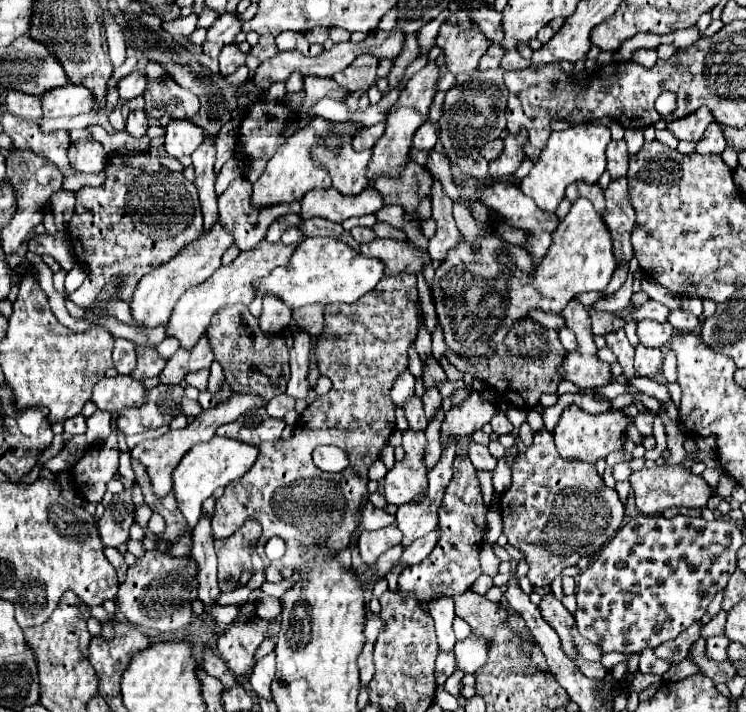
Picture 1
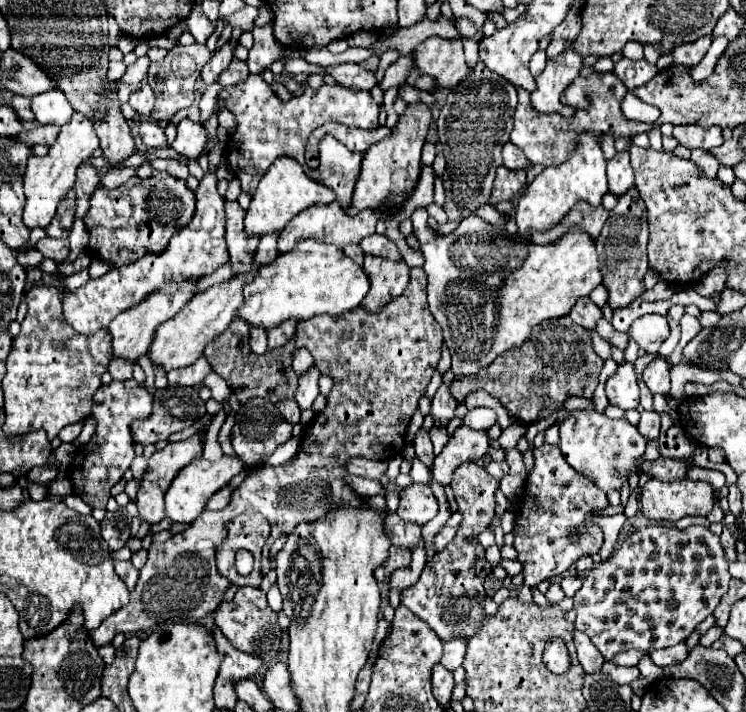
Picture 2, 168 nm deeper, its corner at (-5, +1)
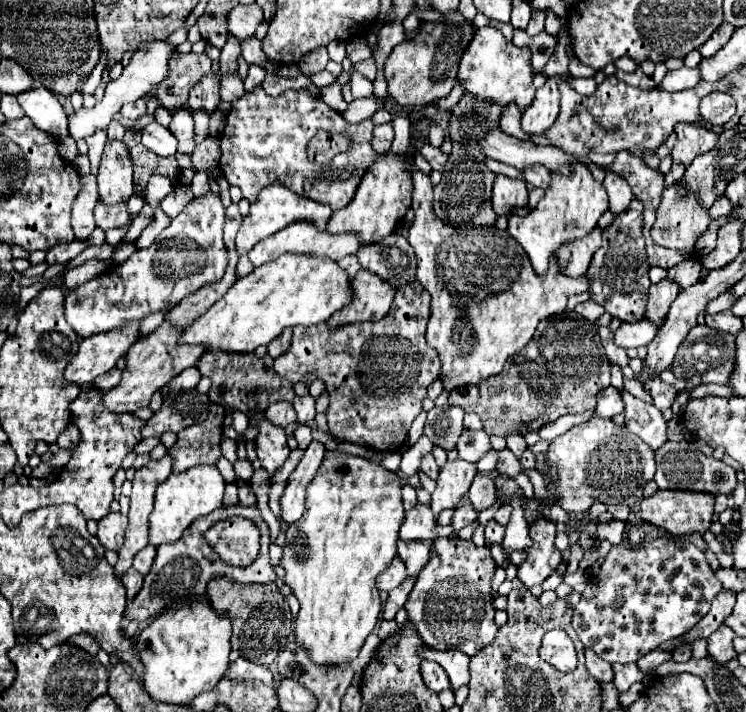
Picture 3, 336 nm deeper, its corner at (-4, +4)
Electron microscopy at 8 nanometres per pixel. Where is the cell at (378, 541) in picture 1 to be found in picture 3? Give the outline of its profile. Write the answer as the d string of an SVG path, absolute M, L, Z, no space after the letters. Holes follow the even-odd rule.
M393 559L393 563L375 579L379 591L391 591L395 587L399 587L399 583L405 579L405 563L401 563L401 559Z

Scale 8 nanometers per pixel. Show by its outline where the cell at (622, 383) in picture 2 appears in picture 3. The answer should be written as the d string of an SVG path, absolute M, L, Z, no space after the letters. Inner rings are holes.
M605 387L601 395L597 395L597 415L599 417L613 417L617 413L623 413L625 403L621 403L621 393L615 391L615 387Z

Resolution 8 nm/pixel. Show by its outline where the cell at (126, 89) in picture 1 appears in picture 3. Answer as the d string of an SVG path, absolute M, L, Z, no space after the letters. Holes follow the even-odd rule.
M137 99L135 103L127 103L127 105L121 107L123 117L125 117L125 119L133 119L133 121L137 121L139 117L143 117L145 111L147 111L147 109L145 109L145 99Z

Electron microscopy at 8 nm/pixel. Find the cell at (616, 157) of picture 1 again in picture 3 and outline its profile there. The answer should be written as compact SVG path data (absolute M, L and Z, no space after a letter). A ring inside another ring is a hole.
M607 171L605 181L603 181L607 193L609 193L609 209L617 215L623 213L625 207L629 207L633 193L631 187L625 183L625 179L621 179L621 175L613 175L613 171Z

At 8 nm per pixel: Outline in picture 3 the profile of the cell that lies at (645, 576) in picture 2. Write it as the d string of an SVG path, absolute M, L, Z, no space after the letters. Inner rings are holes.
M657 537L637 547L613 545L575 607L573 629L601 659L633 663L663 641L691 631L721 589L705 553L687 539Z

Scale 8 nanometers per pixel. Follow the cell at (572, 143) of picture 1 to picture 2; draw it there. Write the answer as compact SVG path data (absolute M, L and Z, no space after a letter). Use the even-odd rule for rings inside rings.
M582 134L580 146L570 152L570 158L552 168L544 168L534 182L524 190L524 194L518 200L516 206L516 230L522 238L530 240L530 230L546 232L560 224L560 220L580 202L588 202L592 208L598 208L602 204L602 196L608 192L608 180L606 180L606 160L600 148L600 142L592 134Z

